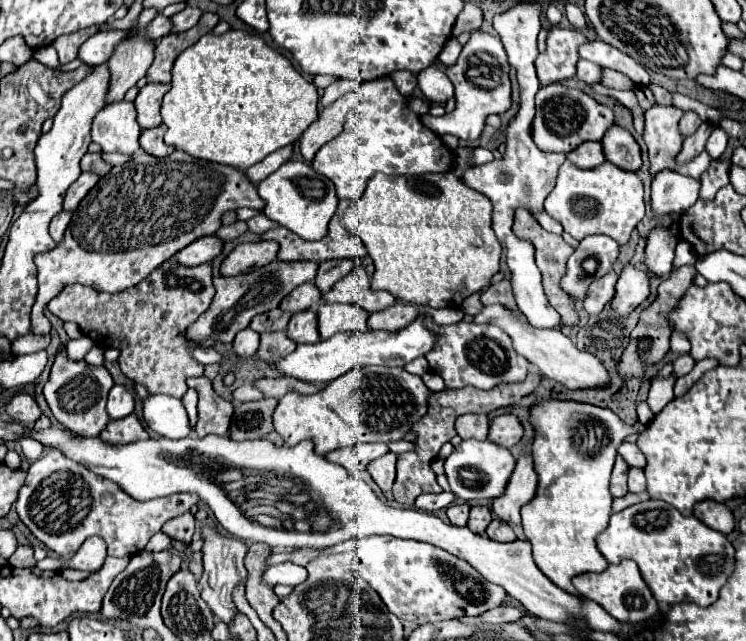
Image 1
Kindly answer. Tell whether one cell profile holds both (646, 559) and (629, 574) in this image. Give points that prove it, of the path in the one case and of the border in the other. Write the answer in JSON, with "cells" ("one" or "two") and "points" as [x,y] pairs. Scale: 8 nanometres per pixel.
{"cells":"two","points":[[609,564],[619,564],[625,559],[634,560],[638,564],[646,584],[650,587],[652,594],[654,594],[654,598],[663,607]]}

